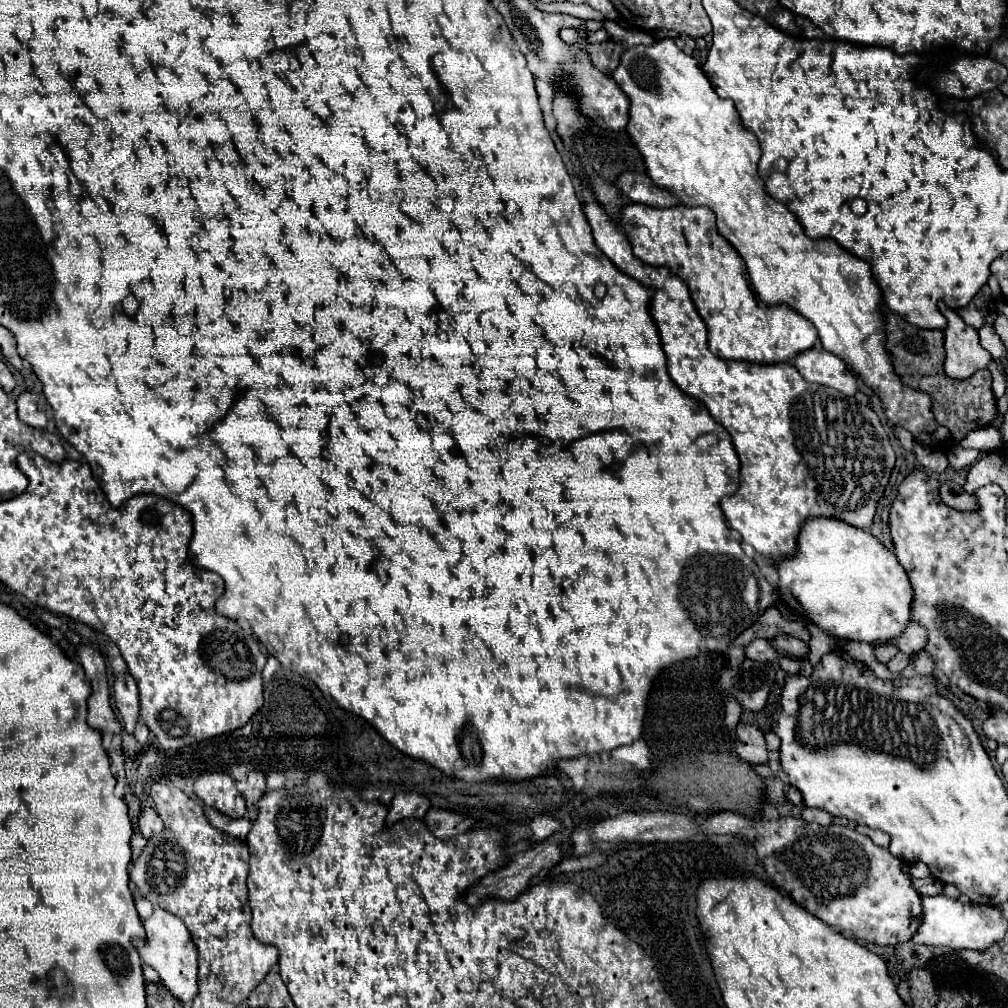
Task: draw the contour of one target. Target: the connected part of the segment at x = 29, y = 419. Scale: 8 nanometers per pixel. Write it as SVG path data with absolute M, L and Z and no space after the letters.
M22 392L18 396L18 416L32 428L46 428L48 412L40 404L40 396L32 392Z

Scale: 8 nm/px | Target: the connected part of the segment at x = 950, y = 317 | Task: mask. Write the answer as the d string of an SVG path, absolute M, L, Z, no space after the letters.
M940 302L940 312L946 316L948 326L944 330L944 346L946 346L946 374L956 380L966 380L974 372L988 368L992 356L988 350L980 346L978 332L964 324L960 316Z

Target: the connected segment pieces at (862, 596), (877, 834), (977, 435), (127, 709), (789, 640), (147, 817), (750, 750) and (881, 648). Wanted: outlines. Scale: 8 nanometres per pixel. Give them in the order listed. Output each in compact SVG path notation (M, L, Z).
M812 518L804 524L796 556L778 562L780 574L780 596L782 600L796 610L806 620L812 620L826 634L842 640L856 642L892 642L898 638L910 624L910 604L912 604L912 586L908 574L904 572L898 558L870 532L858 530L854 526L842 524L840 520L830 518Z
M858 826L856 830L858 830L860 834L866 834L866 836L870 836L870 838L872 838L872 842L874 842L874 844L878 844L878 846L884 846L884 848L888 848L888 844L890 844L890 836L888 836L886 832L872 830L872 828L868 828L868 826Z
M984 426L984 428L968 432L968 436L964 436L958 442L958 446L962 446L962 448L976 448L980 452L988 452L988 450L992 452L992 450L1002 446L1002 434L994 426Z
M124 672L116 676L114 680L114 704L118 708L120 718L124 720L126 730L132 734L134 726L138 722L138 688L136 688L136 680L132 678L130 672Z
M780 634L780 636L776 636L776 644L780 646L780 648L784 648L790 656L808 656L810 654L810 648L808 648L808 644L806 642L802 642L800 638L794 638L794 636L788 636L788 634Z
M144 808L140 812L140 816L138 816L138 828L140 828L140 834L144 838L152 838L164 826L162 826L162 820L160 820L160 816L158 816L158 812L154 808Z
M740 722L736 728L736 752L742 760L750 764L766 764L768 762L768 746L764 734L746 722Z
M876 644L876 646L874 646L874 652L876 652L876 658L886 664L888 660L892 660L892 658L896 656L898 648L896 648L894 644Z

